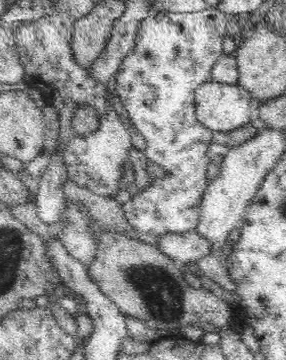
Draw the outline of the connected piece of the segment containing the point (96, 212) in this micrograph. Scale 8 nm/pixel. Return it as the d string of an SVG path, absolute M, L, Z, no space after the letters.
M71 179L63 183L63 188L65 199L81 203L101 227L107 227L109 231L116 231L123 236L135 239L137 234L140 234L125 219L121 204L114 200L114 197L94 193L90 189L71 181Z

